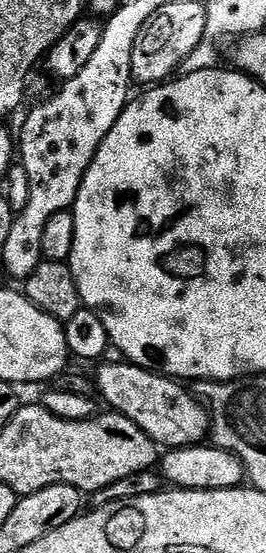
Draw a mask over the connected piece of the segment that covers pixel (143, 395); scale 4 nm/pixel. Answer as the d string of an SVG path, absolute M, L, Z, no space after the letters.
M129 361L103 362L96 379L96 391L102 394L111 412L128 417L153 443L166 449L192 447L207 438L210 420L205 408L181 382L157 371L146 371Z

